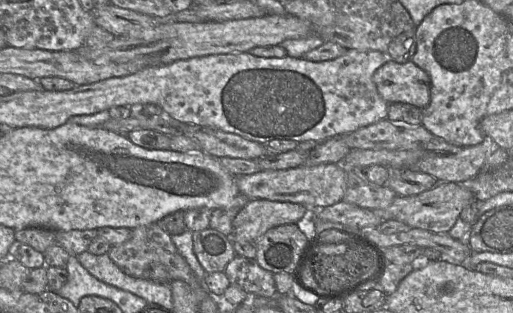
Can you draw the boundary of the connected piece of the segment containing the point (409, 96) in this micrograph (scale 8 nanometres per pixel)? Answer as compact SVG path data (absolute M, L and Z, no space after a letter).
M390 60L375 71L373 81L379 95L389 104L402 102L424 109L430 102L430 77L413 61L398 63Z

